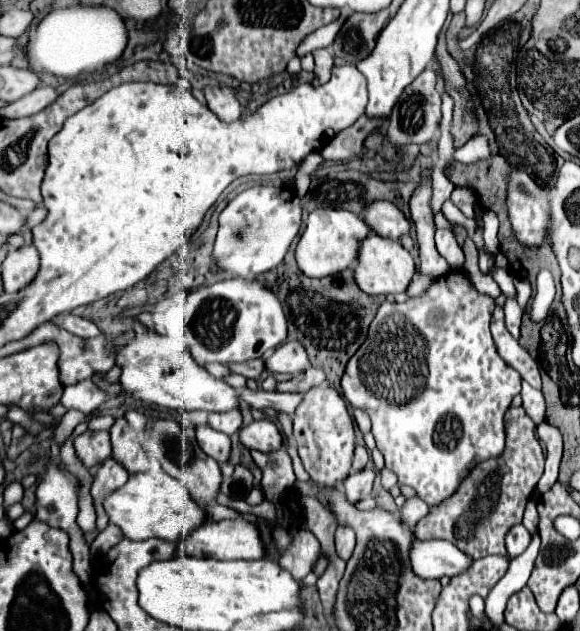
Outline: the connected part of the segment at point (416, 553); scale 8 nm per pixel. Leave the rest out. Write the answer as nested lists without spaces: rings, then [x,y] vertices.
[[[431,539],[411,543],[411,571],[421,579],[439,579],[443,575],[455,577],[471,565],[471,559],[453,543]]]

